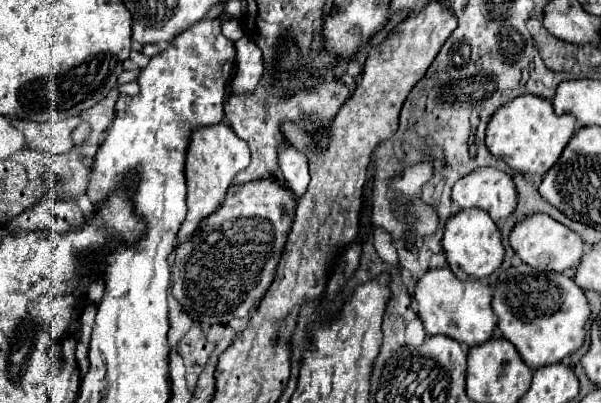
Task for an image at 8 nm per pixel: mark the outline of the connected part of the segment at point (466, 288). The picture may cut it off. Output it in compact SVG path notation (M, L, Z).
M449 266L427 270L415 284L417 314L423 320L427 336L443 334L457 342L465 342L467 346L481 344L493 336L497 318L491 308L491 298L493 298L493 292L485 282L481 280L461 282L455 278Z

